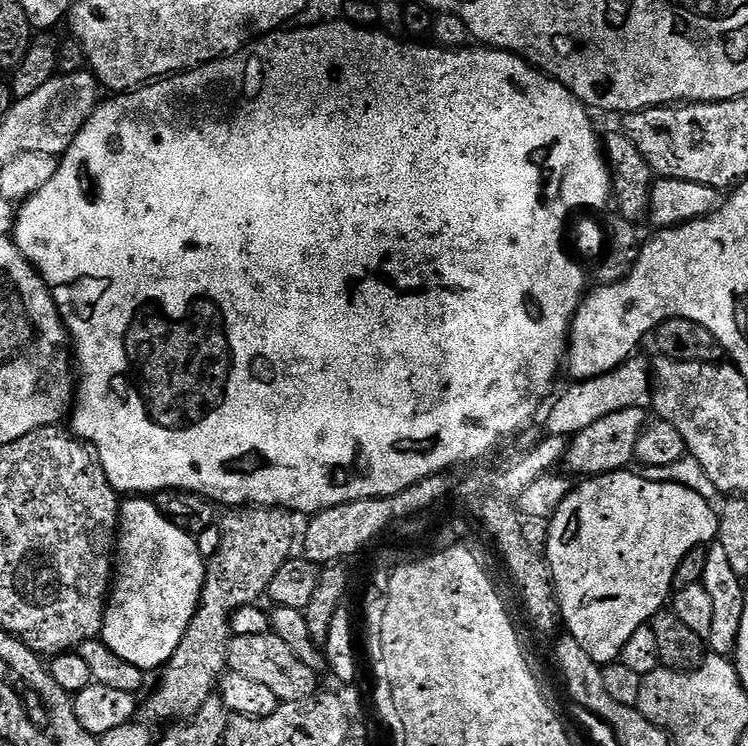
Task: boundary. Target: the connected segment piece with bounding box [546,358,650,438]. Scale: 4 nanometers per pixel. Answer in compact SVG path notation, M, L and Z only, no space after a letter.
M639 358L619 364L614 371L596 376L592 380L581 380L571 385L573 388L557 402L548 416L549 436L562 436L571 438L577 432L586 430L590 422L598 422L611 412L617 412L620 408L634 408L641 403L640 392L649 391L650 388L650 364Z

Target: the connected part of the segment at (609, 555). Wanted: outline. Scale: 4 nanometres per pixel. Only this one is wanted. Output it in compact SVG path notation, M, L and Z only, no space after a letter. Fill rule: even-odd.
M632 471L581 479L547 525L546 559L556 583L563 627L594 663L601 666L619 661L620 651L630 642L634 630L645 627L669 603L678 562L690 550L711 545L718 534L720 517L717 509L708 505L709 497L684 484L662 484Z

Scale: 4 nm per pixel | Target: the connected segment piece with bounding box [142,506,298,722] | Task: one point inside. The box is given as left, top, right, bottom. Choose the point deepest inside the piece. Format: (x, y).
(255, 542)

